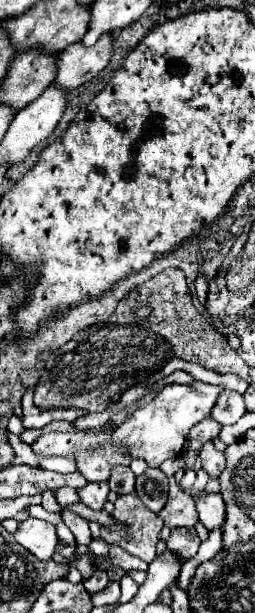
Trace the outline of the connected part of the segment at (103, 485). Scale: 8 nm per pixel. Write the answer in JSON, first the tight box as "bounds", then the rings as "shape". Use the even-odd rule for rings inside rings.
{"bounds":[79,482,109,510],"shape":[[[89,482],[83,486],[79,492],[79,498],[83,504],[87,504],[93,510],[103,510],[109,494],[109,484],[107,482]]]}

